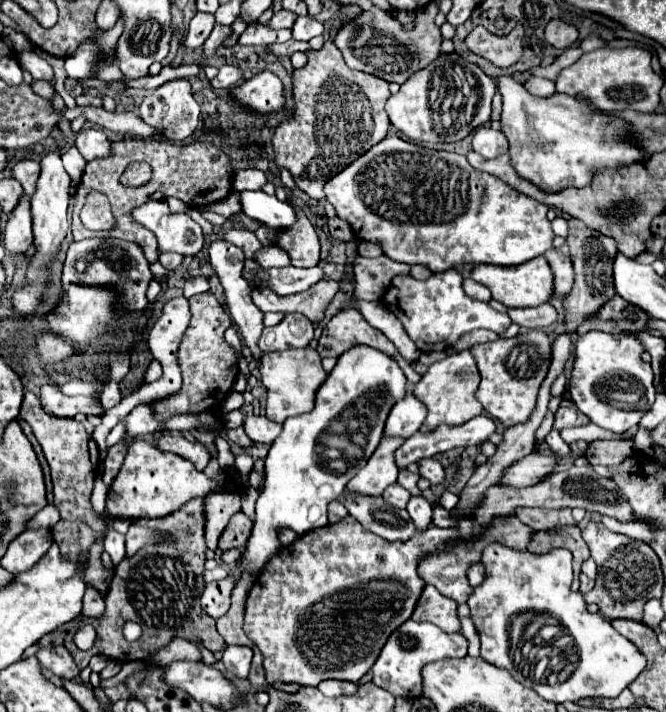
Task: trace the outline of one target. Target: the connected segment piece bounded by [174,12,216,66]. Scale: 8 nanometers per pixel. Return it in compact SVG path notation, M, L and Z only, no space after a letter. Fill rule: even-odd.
M198 12L198 14L190 20L188 34L186 34L186 38L184 38L184 42L182 42L176 58L174 58L174 64L176 64L176 66L182 64L182 54L184 54L186 48L200 48L200 46L204 44L204 40L210 36L210 32L212 32L212 28L214 28L214 22L216 22L216 20L214 20L212 14L202 14L202 12Z

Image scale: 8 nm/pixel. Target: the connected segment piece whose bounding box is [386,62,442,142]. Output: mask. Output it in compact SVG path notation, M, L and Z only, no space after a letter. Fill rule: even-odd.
M438 64L416 72L400 92L392 94L386 102L386 114L396 130L416 142L442 142L440 134L434 130L428 94L432 88L432 74Z

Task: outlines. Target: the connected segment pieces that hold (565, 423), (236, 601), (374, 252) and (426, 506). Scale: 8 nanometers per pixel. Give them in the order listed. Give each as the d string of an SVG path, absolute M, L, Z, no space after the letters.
M560 406L558 412L556 412L556 422L554 422L554 428L556 430L562 430L562 428L572 428L572 426L584 426L588 424L590 418L584 416L576 406Z
M238 582L232 592L232 606L228 614L216 620L218 634L224 638L226 644L240 644L240 646L252 646L254 642L244 634L242 622L244 622L244 602L250 592L250 586L246 582Z
M360 242L360 244L358 244L358 254L360 254L360 256L368 256L368 258L376 258L376 256L382 254L382 250L380 250L378 244Z
M414 496L408 502L406 510L408 510L408 514L410 514L410 518L412 518L418 532L424 532L424 530L430 528L430 524L432 524L432 508L434 506L422 496Z

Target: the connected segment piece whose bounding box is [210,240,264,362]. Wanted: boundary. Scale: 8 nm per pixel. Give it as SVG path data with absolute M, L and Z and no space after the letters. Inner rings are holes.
M218 240L218 242L214 242L214 244L210 246L210 264L214 266L216 276L220 278L222 286L224 286L224 290L226 290L228 310L230 310L234 322L238 324L238 330L240 330L240 334L242 334L242 340L244 340L244 344L250 348L252 358L258 362L258 360L262 358L262 354L264 354L264 352L258 348L258 338L260 338L260 334L262 334L262 330L264 330L264 324L262 324L264 314L254 306L254 302L252 302L252 298L250 298L252 286L242 278L244 254L242 254L242 250L240 250L238 246L234 246L234 244L226 242L226 240Z

